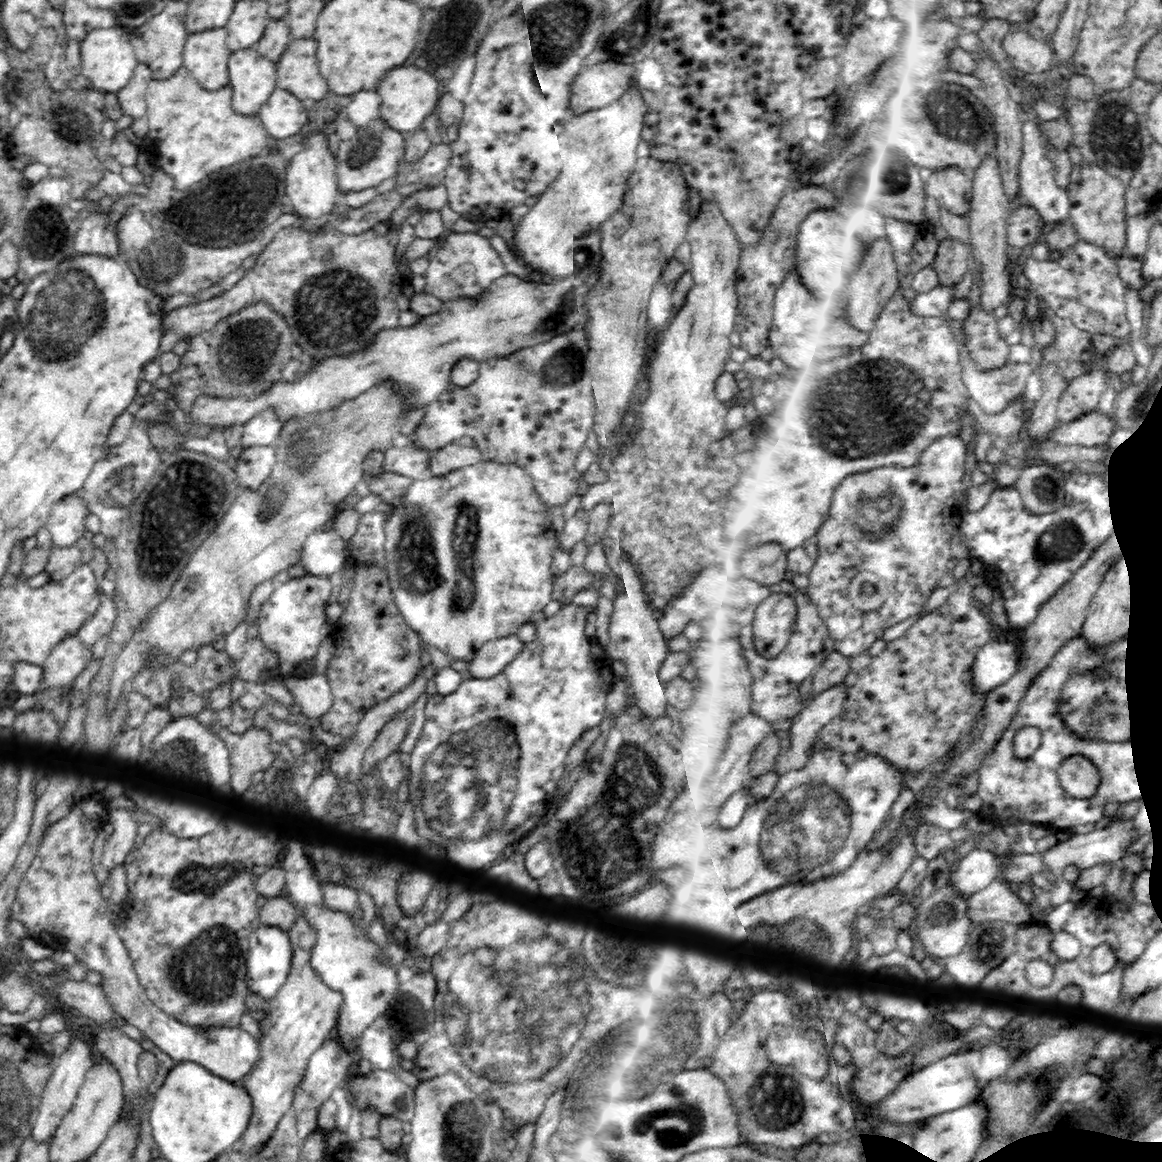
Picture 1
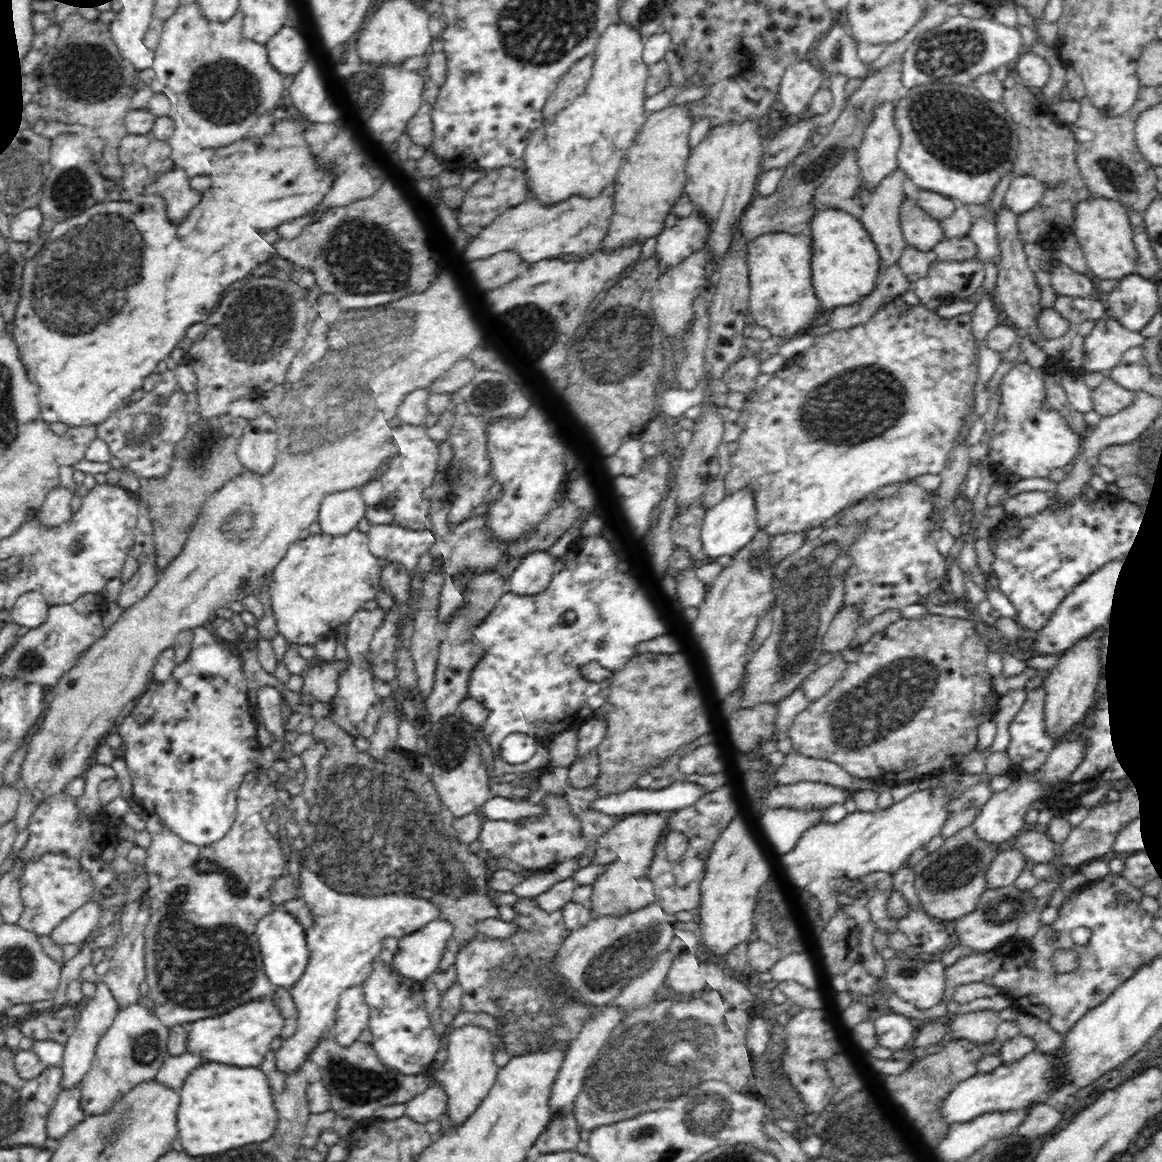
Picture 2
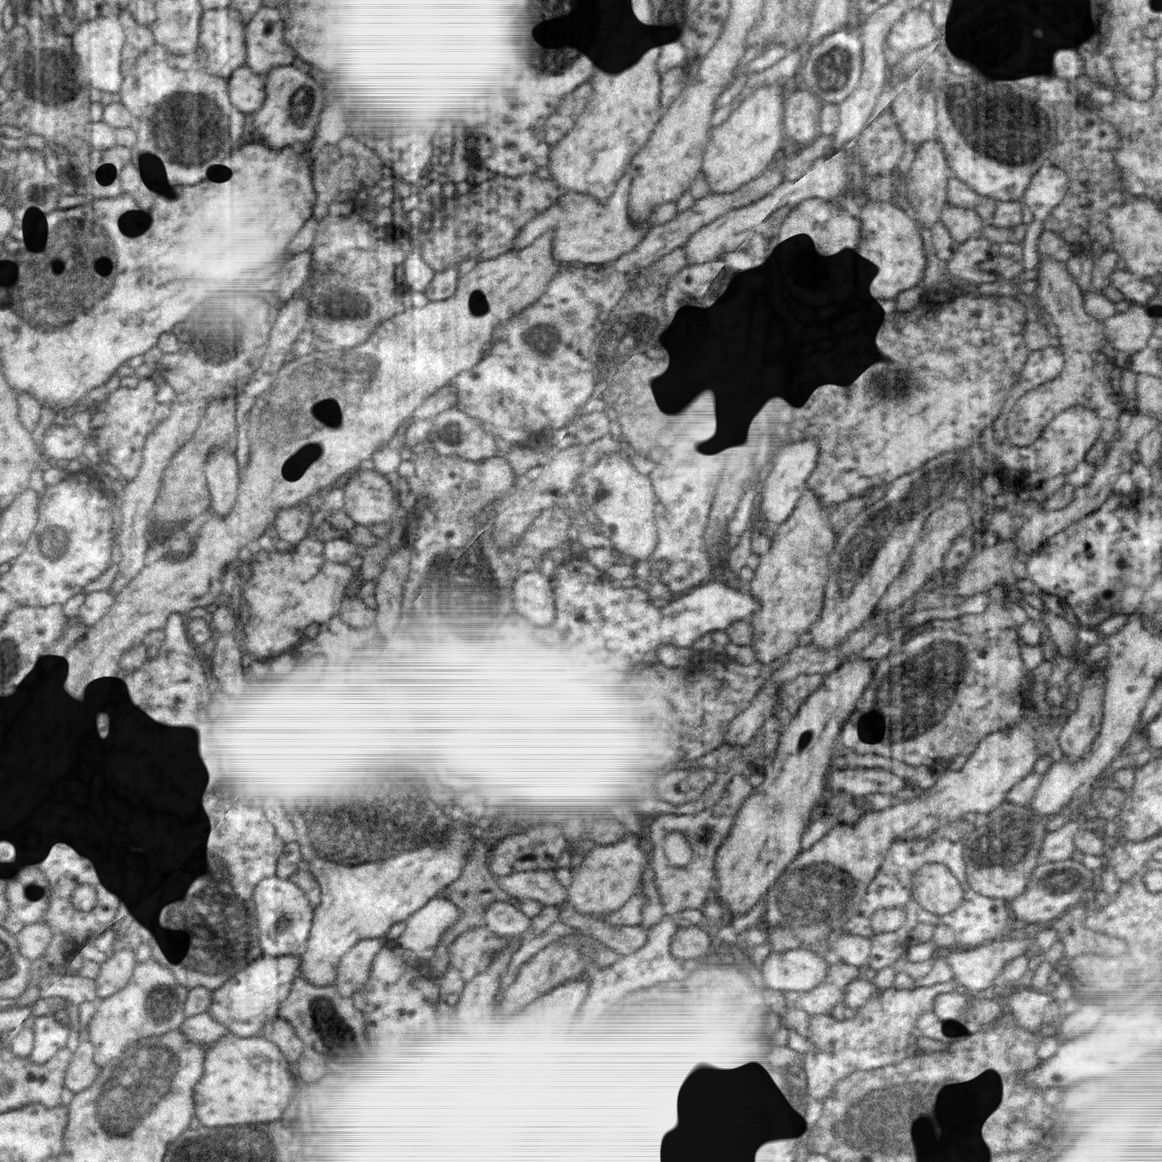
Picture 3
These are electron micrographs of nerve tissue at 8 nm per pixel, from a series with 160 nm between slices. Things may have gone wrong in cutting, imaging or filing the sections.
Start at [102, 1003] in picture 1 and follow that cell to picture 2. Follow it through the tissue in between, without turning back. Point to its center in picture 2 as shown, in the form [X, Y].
[5, 967]

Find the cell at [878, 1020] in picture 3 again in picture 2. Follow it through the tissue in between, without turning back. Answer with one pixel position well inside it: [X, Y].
[813, 1036]

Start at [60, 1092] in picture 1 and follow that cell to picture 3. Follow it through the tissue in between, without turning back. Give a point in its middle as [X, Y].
[113, 975]

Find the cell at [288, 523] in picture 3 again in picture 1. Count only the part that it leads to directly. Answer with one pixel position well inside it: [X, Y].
[323, 553]

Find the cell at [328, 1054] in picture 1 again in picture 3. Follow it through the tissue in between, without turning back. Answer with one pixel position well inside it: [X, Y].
[355, 967]

